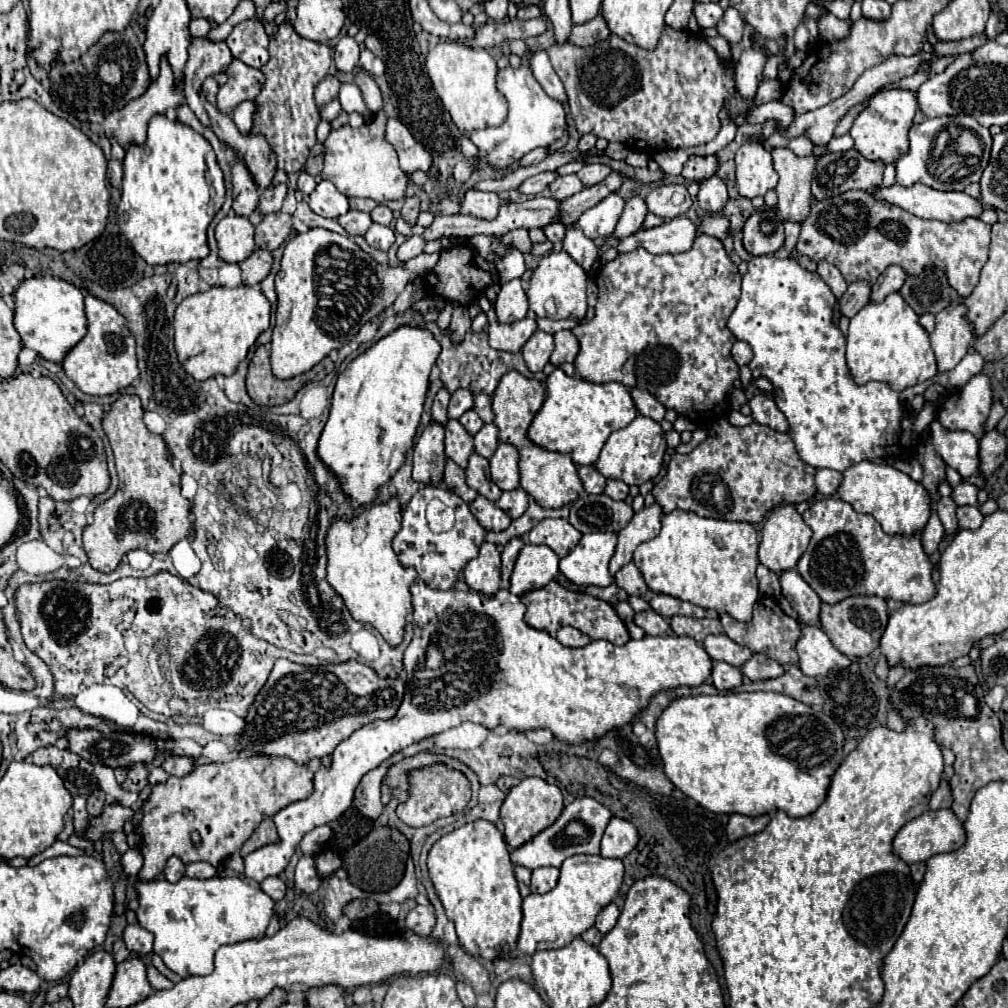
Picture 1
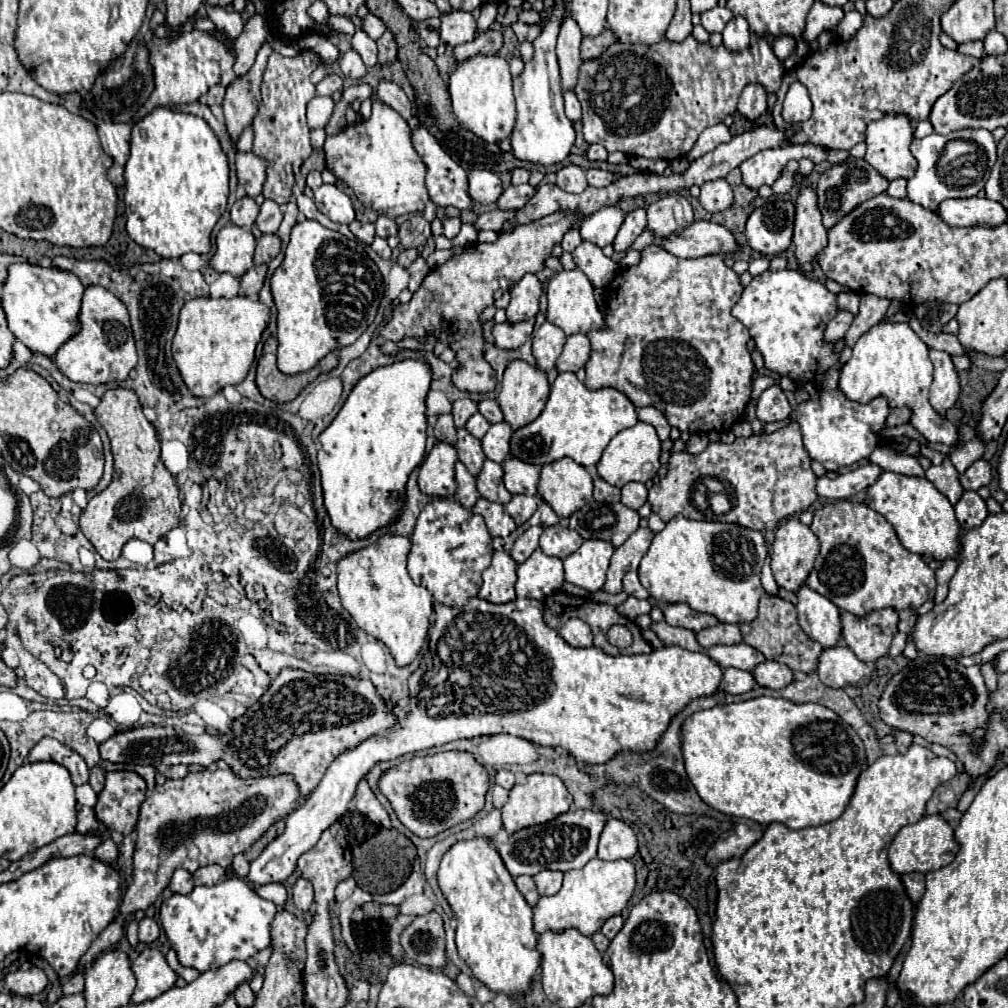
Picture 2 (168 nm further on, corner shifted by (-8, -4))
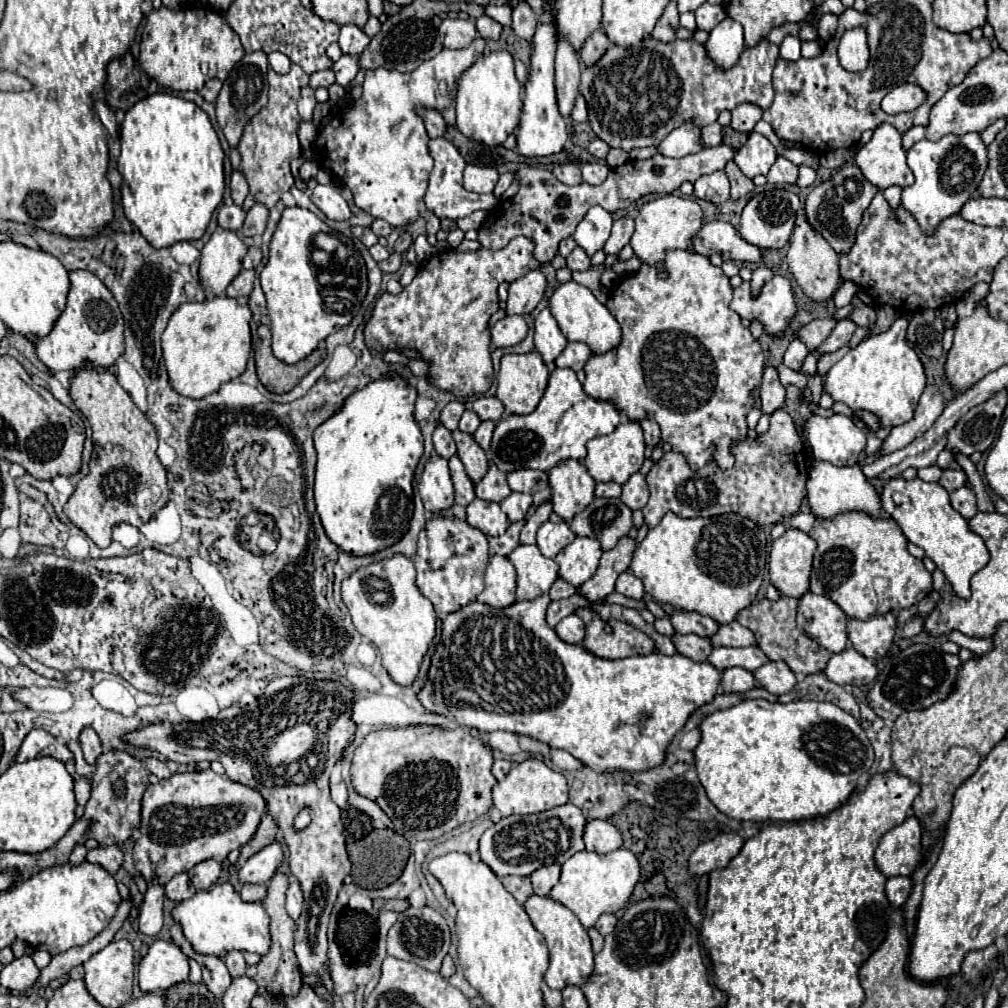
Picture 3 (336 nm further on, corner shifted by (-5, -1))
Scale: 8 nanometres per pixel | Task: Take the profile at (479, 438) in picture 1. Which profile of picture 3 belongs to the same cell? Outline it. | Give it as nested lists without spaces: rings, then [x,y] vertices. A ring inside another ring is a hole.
[[[482,421],[480,427],[478,427],[476,433],[474,433],[476,443],[478,443],[486,453],[490,451],[490,441],[492,441],[492,431],[494,431],[494,427],[496,427],[494,421]]]

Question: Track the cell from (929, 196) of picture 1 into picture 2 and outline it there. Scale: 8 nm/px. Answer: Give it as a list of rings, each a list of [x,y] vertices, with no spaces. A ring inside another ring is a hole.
[[[955,198],[943,200],[937,210],[939,218],[949,226],[1001,226],[1007,218],[1005,208],[989,198]]]

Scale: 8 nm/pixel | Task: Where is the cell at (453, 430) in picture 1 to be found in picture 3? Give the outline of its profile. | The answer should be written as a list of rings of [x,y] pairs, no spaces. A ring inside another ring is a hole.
[[[456,429],[452,435],[454,435],[456,447],[458,447],[458,457],[464,463],[468,477],[472,479],[472,483],[478,483],[488,471],[486,453],[482,451],[482,447],[474,441],[474,437],[470,433]]]

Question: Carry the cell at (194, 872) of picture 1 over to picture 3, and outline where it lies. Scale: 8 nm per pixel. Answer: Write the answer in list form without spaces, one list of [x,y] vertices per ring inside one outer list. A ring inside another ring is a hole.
[[[208,859],[204,863],[198,863],[196,867],[192,867],[192,871],[188,871],[188,877],[192,881],[192,885],[198,889],[198,891],[204,891],[208,887],[212,887],[218,877],[220,877],[220,863],[214,861],[214,859]]]

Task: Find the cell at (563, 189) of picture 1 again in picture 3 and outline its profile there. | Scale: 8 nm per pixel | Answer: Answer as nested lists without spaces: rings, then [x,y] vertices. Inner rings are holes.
[[[560,163],[560,165],[554,165],[552,169],[554,177],[558,181],[562,181],[564,185],[580,185],[582,183],[582,173],[580,173],[580,165],[576,163]]]

